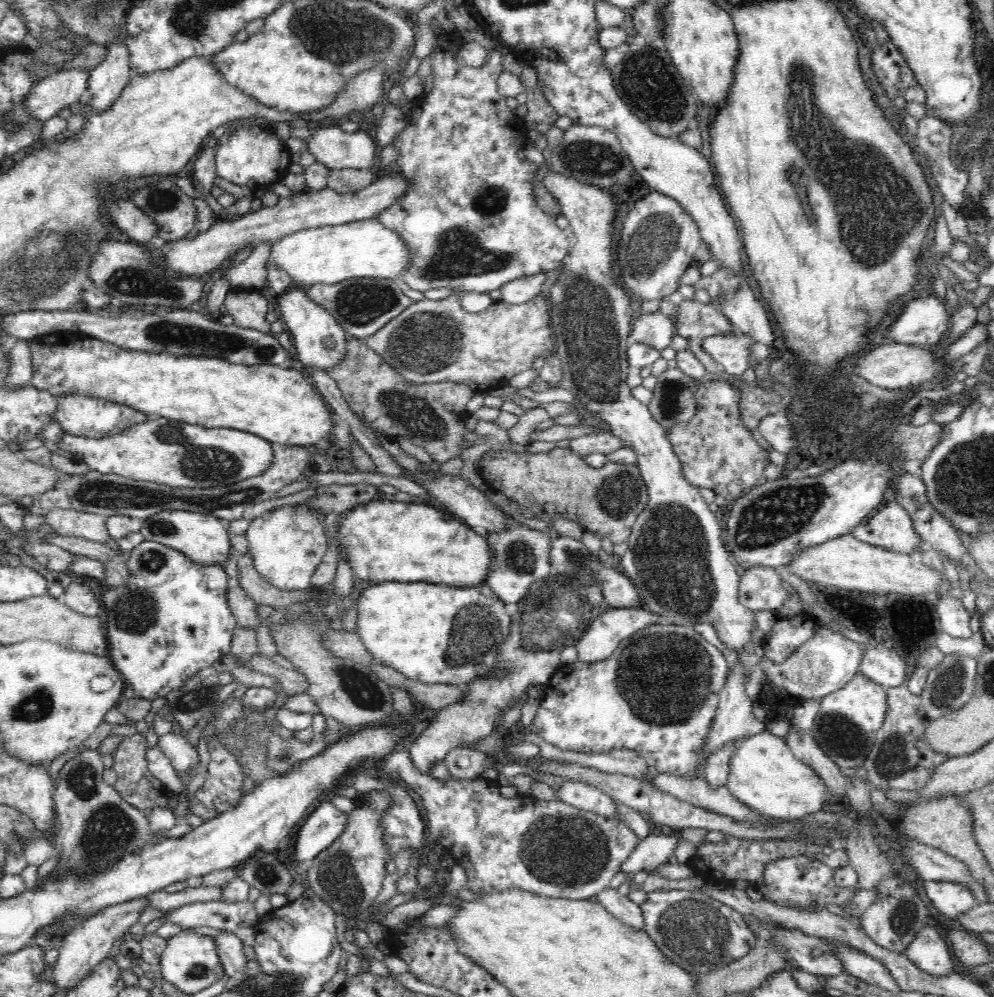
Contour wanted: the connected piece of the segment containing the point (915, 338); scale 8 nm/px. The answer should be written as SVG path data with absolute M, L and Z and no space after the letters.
M924 296L904 304L885 336L896 343L928 347L946 336L950 323L950 310L945 301L937 296Z

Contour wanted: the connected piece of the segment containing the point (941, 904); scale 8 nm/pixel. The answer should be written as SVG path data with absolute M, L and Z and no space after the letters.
M926 881L926 896L947 919L957 921L977 904L970 889L949 881Z

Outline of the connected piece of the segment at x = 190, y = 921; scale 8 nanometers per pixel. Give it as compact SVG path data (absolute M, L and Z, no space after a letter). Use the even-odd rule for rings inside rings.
M194 902L170 912L166 921L180 925L184 929L211 927L221 931L235 931L241 927L250 927L260 919L255 904L248 902Z

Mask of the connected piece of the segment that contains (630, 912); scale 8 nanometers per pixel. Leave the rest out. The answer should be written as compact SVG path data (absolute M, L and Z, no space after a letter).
M608 888L600 892L597 902L615 918L634 930L645 930L645 919L641 907L628 896L622 896L616 889Z

